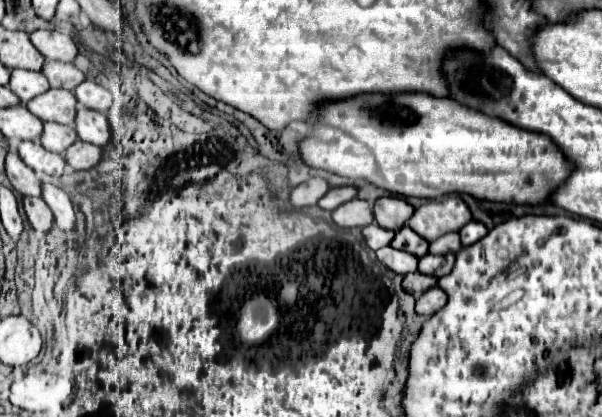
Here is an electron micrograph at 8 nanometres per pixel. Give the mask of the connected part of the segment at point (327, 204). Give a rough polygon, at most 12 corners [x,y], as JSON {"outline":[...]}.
{"outline":[[356,186],[332,188],[318,206],[336,210],[340,204],[356,198]]}

